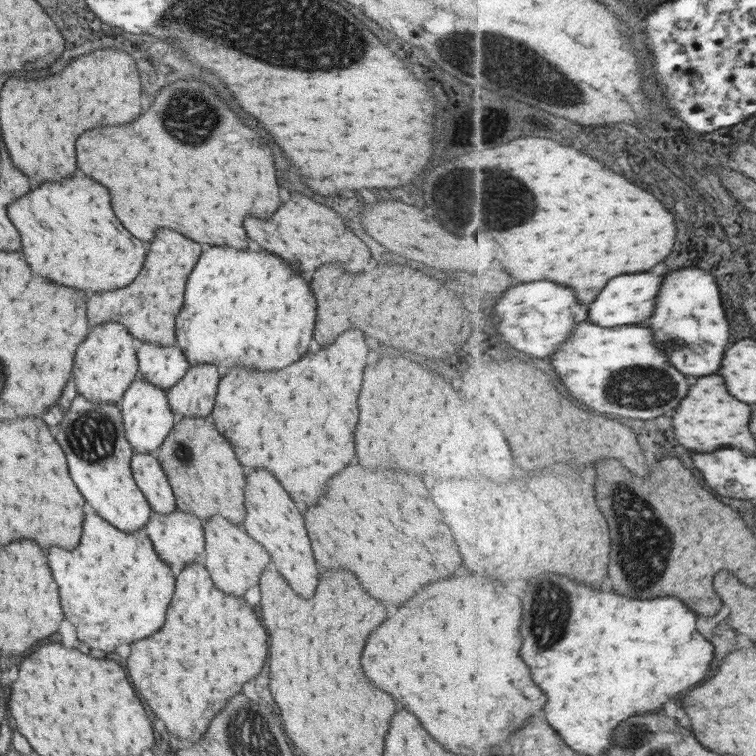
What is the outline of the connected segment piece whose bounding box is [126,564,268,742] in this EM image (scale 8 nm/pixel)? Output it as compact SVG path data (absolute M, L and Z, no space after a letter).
M188 564L182 574L178 574L176 592L162 630L146 640L138 640L130 648L132 654L126 660L126 670L136 692L144 696L146 704L164 722L170 734L186 738L188 742L198 742L202 738L210 720L224 708L224 704L238 694L248 680L260 674L268 654L266 630L252 606L246 604L244 598L232 598L218 592L202 564Z

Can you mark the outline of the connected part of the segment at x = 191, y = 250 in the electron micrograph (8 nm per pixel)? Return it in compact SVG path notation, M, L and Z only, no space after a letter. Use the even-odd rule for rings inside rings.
M162 228L150 246L146 264L128 288L98 292L88 302L90 326L103 322L123 324L138 342L151 342L156 346L175 346L175 320L184 304L186 280L202 254L200 244L190 242L178 232Z

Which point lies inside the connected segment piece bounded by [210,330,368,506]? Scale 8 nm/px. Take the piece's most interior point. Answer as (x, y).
(305, 446)

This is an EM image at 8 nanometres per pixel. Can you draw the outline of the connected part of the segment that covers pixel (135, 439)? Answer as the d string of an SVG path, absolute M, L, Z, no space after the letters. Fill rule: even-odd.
M141 373L126 390L120 402L121 415L125 428L125 437L135 454L141 452L156 453L165 438L173 430L174 412L171 411L166 391L150 384Z

